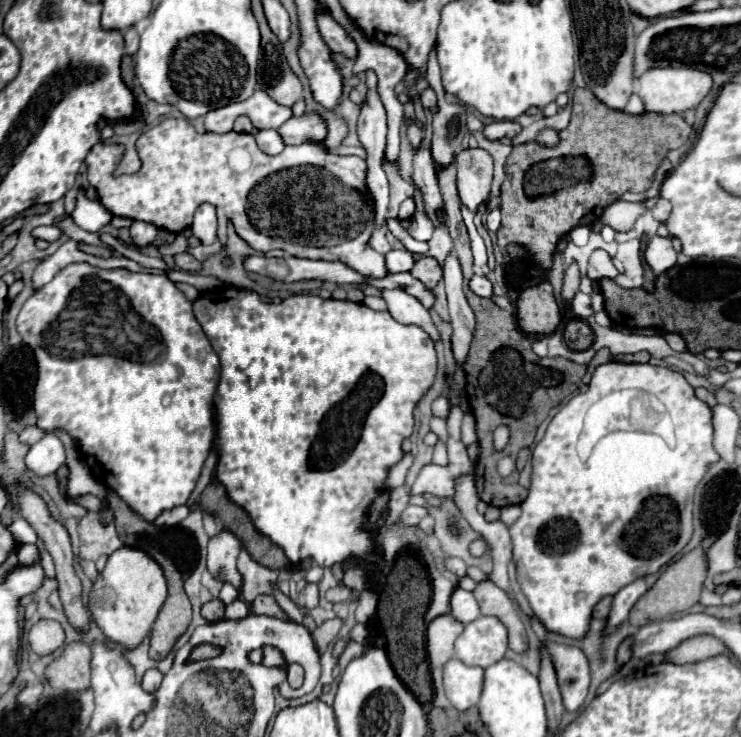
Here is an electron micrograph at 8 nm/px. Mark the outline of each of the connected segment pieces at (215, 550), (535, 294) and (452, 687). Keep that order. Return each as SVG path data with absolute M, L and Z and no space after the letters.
M220 529L208 541L208 571L220 579L230 581L236 589L240 589L240 573L236 571L236 559L242 549L242 541L230 533L228 529Z
M542 281L520 293L516 301L518 327L526 335L548 335L544 329L556 329L560 323L560 307L554 299L552 285Z
M450 659L442 669L444 693L452 707L456 707L458 711L466 711L478 703L482 681L484 669L468 667L458 659Z

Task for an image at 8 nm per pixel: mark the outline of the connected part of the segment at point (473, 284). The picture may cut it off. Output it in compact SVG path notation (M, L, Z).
M472 275L470 279L470 289L480 295L480 297L492 297L492 283L486 277L480 275Z

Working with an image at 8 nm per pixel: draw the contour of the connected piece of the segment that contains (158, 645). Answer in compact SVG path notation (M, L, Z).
M160 551L158 555L154 555L154 559L160 563L166 583L168 583L168 597L150 633L150 657L154 661L160 661L172 651L178 637L188 629L190 619L192 619L192 607L184 593L182 577L178 569L174 567L174 563Z

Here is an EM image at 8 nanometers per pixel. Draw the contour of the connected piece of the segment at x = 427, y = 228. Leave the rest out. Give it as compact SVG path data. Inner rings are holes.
M416 209L414 215L412 215L412 219L410 219L408 233L410 233L416 241L430 241L432 231L434 231L434 223L432 223L432 219L428 217L428 213Z

